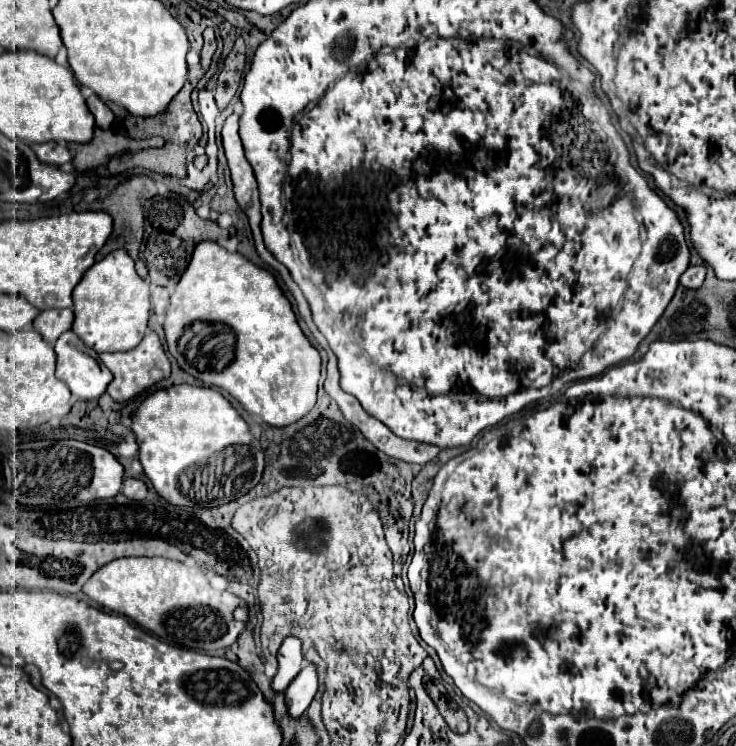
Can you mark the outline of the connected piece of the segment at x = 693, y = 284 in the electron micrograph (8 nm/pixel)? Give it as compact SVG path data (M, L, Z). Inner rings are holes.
M693 265L681 275L681 285L689 289L697 289L701 287L703 279L705 279L705 265Z

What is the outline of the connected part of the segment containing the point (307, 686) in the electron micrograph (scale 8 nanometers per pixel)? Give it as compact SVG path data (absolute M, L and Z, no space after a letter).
M307 663L285 691L285 703L289 709L287 711L289 717L293 719L301 717L311 705L315 693L317 693L317 671L315 671L315 665Z

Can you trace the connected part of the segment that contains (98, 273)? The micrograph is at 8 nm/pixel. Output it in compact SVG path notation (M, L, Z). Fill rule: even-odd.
M125 249L109 253L83 275L73 293L73 311L73 331L97 353L125 352L141 343L149 319L149 285L137 275Z

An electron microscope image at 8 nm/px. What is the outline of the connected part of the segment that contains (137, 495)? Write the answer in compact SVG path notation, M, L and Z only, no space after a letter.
M125 479L121 493L127 495L129 499L139 501L139 499L145 499L145 495L147 495L147 485L145 485L141 479Z

